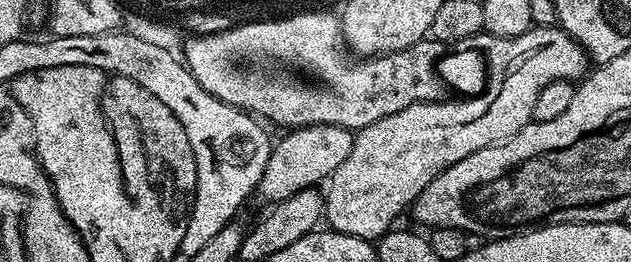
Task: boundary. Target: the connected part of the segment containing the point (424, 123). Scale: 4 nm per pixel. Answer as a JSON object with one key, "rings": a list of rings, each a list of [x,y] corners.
{"rings":[[[540,26],[531,28],[528,32],[524,32],[524,36],[516,36],[515,38],[493,38],[491,34],[481,32],[473,36],[473,45],[477,49],[485,53],[485,59],[488,63],[488,81],[485,90],[474,97],[467,97],[465,100],[456,100],[460,102],[446,102],[447,100],[439,100],[436,102],[417,102],[403,110],[395,110],[393,112],[383,113],[380,120],[376,120],[372,124],[361,127],[354,134],[354,143],[352,144],[352,152],[348,152],[348,160],[344,160],[344,164],[340,164],[340,168],[336,168],[336,172],[331,174],[328,179],[328,185],[324,190],[324,222],[329,229],[347,234],[348,236],[356,236],[357,238],[365,238],[367,240],[377,240],[395,225],[394,222],[398,218],[398,213],[405,206],[413,207],[419,201],[419,198],[428,188],[428,184],[432,184],[432,180],[436,180],[436,176],[440,176],[440,172],[444,172],[448,168],[452,168],[452,164],[456,164],[460,160],[464,160],[468,156],[472,156],[472,152],[480,152],[480,148],[488,148],[495,146],[497,142],[508,140],[516,132],[520,132],[520,128],[524,128],[532,121],[532,108],[536,104],[536,96],[540,96],[540,92],[544,92],[544,88],[548,88],[548,84],[553,82],[574,82],[581,79],[587,73],[586,58],[588,62],[588,50],[581,42],[571,34],[567,34],[565,30],[558,26]]]}

